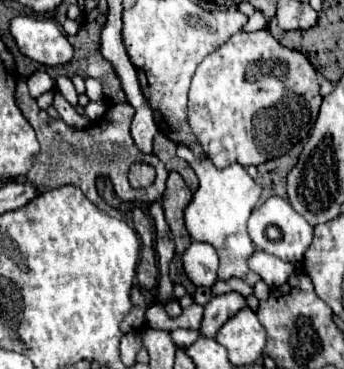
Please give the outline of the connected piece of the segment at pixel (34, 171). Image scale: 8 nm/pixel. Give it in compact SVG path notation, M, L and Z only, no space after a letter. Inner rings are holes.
M25 81L17 83L17 105L19 105L21 113L25 115L25 119L31 123L31 127L35 129L37 139L41 143L41 153L37 155L37 161L33 163L31 171L25 177L25 181L37 189L37 195L71 183L71 185L77 185L79 189L83 189L83 193L87 197L91 197L91 183L95 185L97 177L107 177L107 179L111 179L117 197L123 201L153 203L153 201L161 199L169 173L167 173L165 165L161 165L161 161L157 161L157 157L143 155L137 149L137 145L133 145L133 139L129 137L129 121L133 117L133 109L129 109L129 105L111 105L111 109L105 113L105 117L101 121L89 125L89 129L71 129L61 119L49 117L43 109L37 107L37 101L29 95ZM133 163L147 163L155 169L157 177L151 187L133 189L129 185L127 171Z

